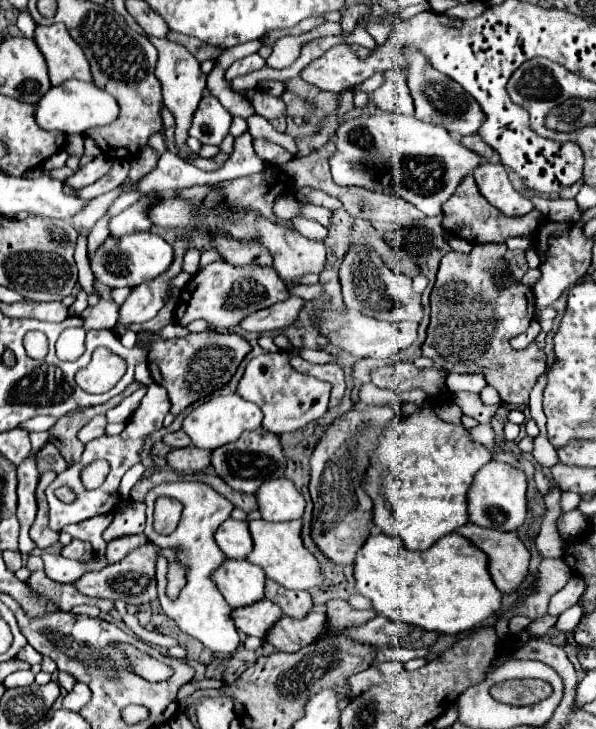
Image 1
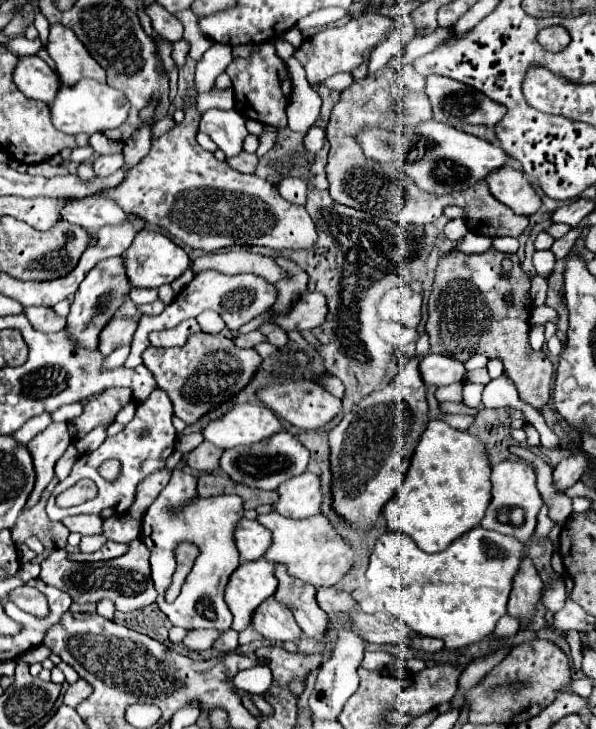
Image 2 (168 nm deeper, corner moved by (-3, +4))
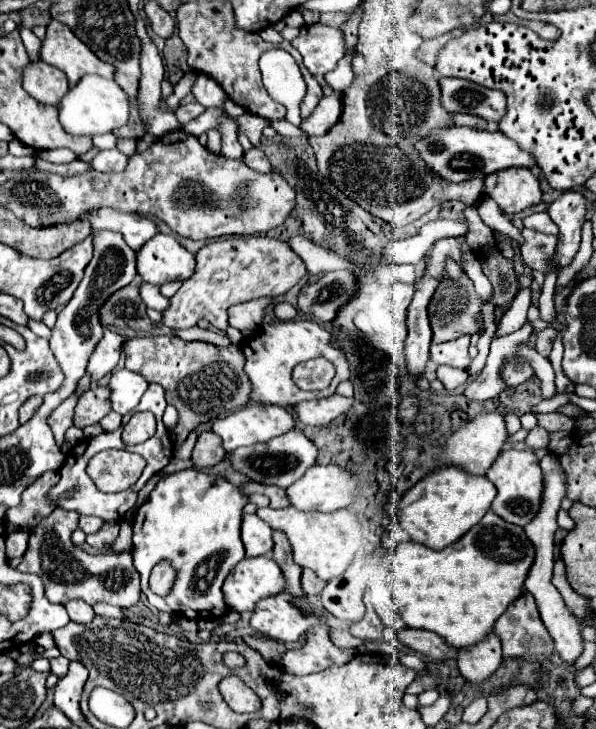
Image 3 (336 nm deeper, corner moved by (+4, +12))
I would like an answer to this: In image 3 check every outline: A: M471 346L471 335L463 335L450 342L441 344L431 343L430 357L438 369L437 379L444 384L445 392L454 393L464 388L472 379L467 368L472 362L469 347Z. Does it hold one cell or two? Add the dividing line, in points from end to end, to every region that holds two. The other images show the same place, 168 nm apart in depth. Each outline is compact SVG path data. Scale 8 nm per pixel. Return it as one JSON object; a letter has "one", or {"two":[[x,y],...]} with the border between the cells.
{"A":{"two":[[438,365],[444,364],[466,369]]}}

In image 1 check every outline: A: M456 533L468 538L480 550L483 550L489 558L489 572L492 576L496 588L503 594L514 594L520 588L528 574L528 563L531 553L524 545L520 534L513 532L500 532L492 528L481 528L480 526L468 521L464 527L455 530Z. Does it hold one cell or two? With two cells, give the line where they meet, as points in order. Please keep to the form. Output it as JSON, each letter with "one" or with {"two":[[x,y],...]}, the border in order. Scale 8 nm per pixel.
{"A":"one"}

